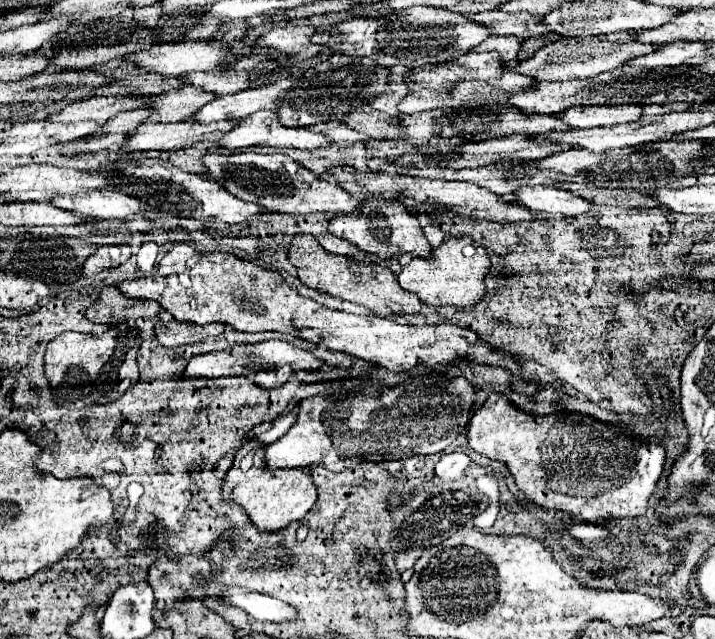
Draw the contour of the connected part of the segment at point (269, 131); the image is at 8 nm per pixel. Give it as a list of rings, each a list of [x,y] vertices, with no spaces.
[[[261,110],[239,122],[237,128],[227,132],[219,146],[225,148],[249,148],[249,146],[275,146],[275,148],[325,148],[333,142],[319,130],[313,128],[287,128],[279,122],[271,110]]]

